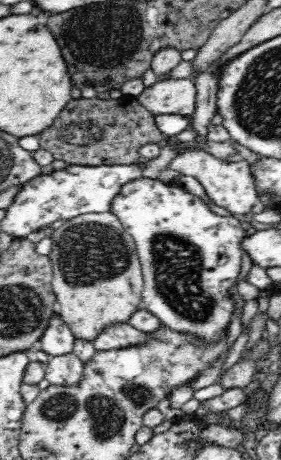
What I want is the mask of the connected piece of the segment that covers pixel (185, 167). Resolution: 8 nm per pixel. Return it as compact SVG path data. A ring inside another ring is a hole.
M193 145L187 147L184 151L180 151L177 158L169 164L169 168L177 170L181 173L181 176L192 176L198 179L214 204L223 206L232 215L249 214L253 210L253 206L259 202L256 179L246 161L227 163L224 159L213 156L203 147Z

